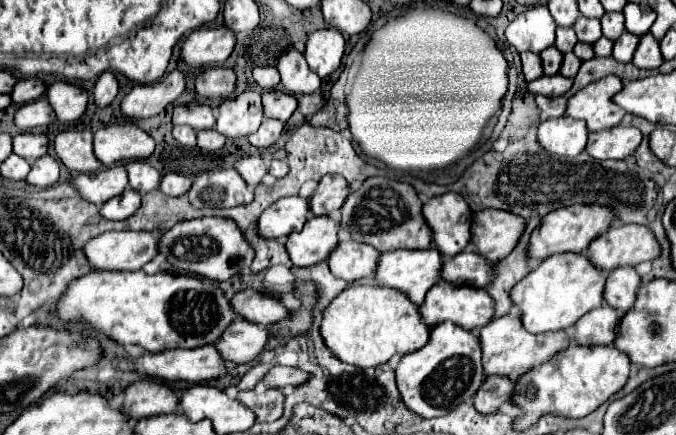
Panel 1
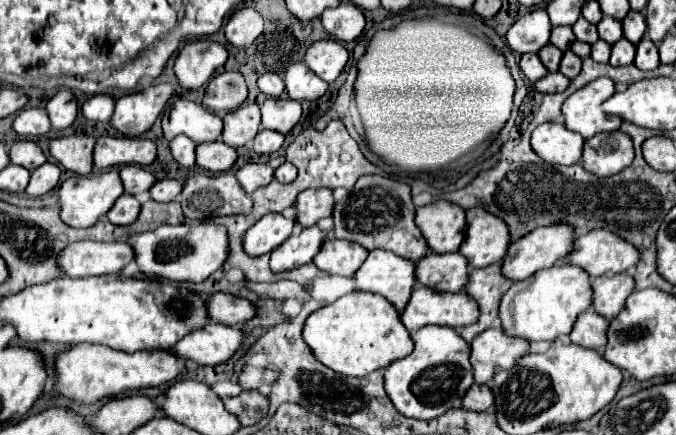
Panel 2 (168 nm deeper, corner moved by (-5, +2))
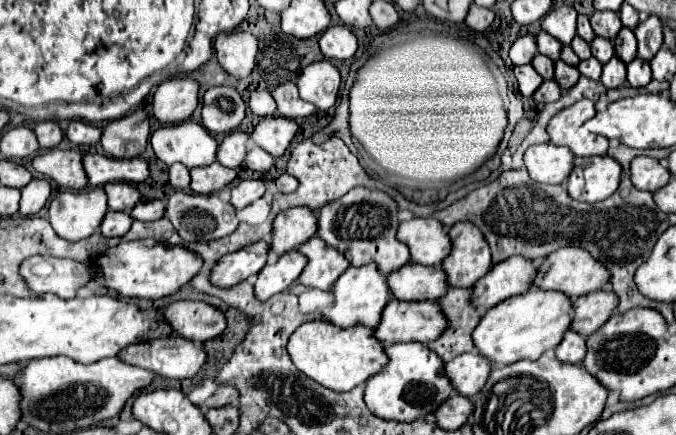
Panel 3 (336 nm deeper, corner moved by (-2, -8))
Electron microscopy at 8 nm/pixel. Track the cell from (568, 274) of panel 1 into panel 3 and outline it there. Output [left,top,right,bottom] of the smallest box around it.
[473,286,573,366]

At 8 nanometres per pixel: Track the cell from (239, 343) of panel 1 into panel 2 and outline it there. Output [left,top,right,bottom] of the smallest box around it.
[168,322,242,366]

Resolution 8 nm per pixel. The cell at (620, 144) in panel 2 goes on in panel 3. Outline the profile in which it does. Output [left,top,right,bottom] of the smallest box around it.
[567,154,621,200]

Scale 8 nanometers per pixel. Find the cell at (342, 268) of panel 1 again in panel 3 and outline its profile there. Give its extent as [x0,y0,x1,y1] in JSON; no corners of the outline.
[299,236,351,288]

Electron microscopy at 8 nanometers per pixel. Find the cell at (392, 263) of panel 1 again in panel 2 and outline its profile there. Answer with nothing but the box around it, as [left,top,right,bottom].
[354,250,416,310]

